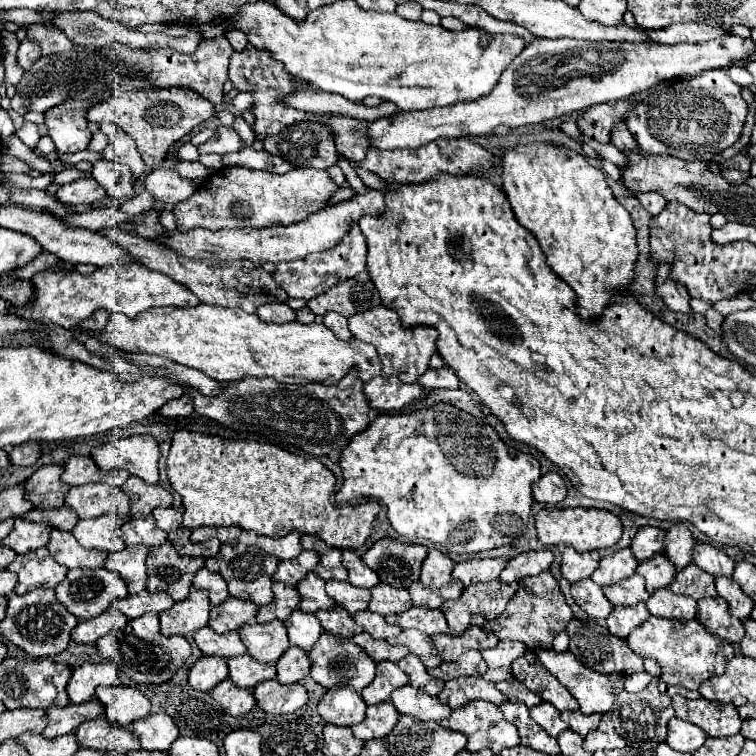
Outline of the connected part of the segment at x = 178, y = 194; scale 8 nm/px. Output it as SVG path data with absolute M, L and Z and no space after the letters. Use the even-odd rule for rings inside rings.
M154 169L144 177L144 187L162 203L176 205L188 199L198 187L192 179L182 179L174 169Z

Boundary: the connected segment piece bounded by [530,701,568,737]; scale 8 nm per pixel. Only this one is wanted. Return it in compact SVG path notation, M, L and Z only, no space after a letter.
M542 701L534 709L530 709L530 717L552 737L558 737L562 731L568 729L568 725L560 719L558 709L554 705L548 705L548 701Z

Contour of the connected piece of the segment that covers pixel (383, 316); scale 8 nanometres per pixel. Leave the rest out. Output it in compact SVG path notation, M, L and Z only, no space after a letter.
M378 305L362 313L354 313L354 317L348 319L348 329L354 339L360 339L364 343L372 343L376 351L380 353L382 361L382 375L398 377L402 383L414 383L422 373L426 373L432 353L436 351L436 339L438 333L434 327L426 325L414 325L414 327L402 327L396 311L390 307Z

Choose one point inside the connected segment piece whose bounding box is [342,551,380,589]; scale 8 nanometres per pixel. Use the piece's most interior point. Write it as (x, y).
(359, 574)

